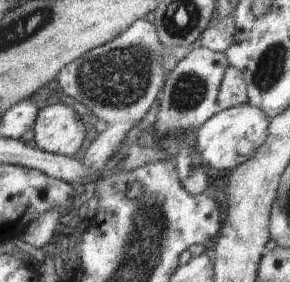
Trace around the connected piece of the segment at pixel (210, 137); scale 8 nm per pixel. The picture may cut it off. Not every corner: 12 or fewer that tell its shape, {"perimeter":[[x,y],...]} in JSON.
{"perimeter":[[248,103],[221,109],[192,139],[202,167],[244,163],[236,145],[266,141],[270,119]]}

